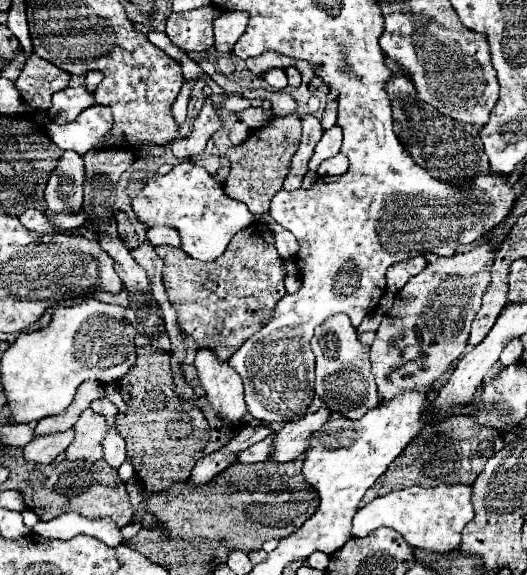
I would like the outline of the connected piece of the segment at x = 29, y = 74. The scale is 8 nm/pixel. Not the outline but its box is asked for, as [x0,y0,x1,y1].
[16,52,70,108]

